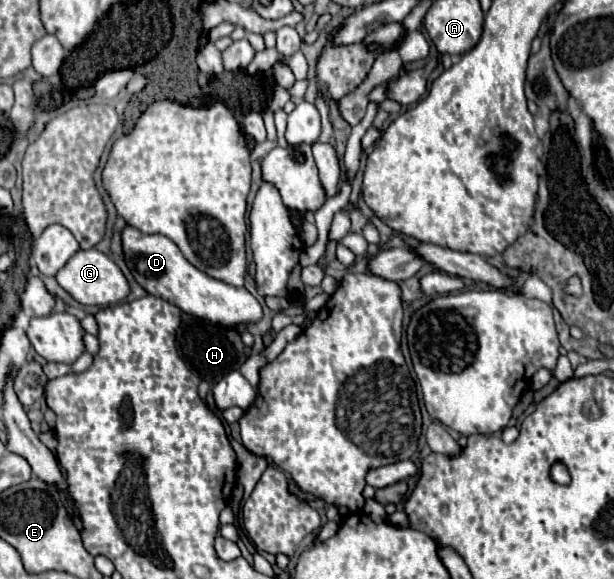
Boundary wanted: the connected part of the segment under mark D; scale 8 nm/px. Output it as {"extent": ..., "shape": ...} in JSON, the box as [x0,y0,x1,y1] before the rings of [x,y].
{"extent":[122,226,262,326],"shape":[[[126,226],[122,230],[122,254],[128,270],[148,294],[178,306],[182,312],[224,326],[248,324],[262,318],[258,300],[246,288],[236,288],[206,276],[182,256],[178,246],[170,238],[162,234],[144,234],[134,226]]]}

